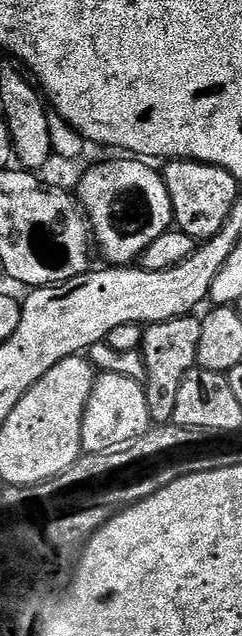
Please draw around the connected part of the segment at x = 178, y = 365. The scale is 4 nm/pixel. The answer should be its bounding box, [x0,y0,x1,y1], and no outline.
[141,314,202,425]

